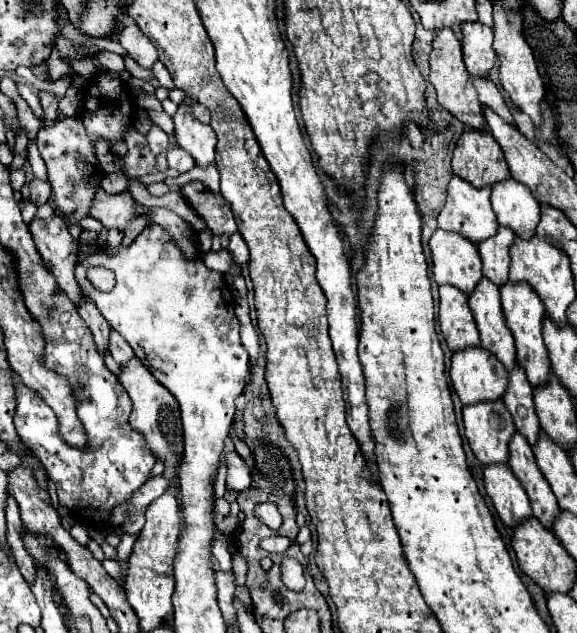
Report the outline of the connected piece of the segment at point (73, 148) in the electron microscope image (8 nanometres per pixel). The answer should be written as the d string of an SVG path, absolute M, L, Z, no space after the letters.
M74 116L74 118L64 118L50 126L44 126L40 128L36 142L44 158L44 164L48 168L48 182L52 184L56 210L64 214L64 220L68 226L80 224L80 220L90 214L94 194L100 190L100 182L104 176L82 120Z

